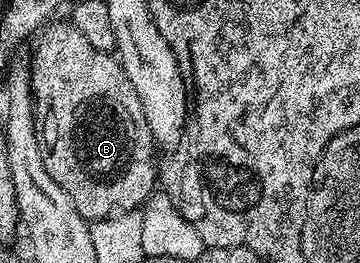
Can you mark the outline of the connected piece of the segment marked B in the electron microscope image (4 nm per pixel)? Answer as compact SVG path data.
M65 23L65 25L54 24L47 24L41 30L40 36L37 38L37 41L39 40L38 46L35 47L34 53L32 52L31 64L31 91L34 93L34 116L37 118L40 155L43 156L44 168L51 175L52 179L67 192L68 198L75 204L76 210L89 223L104 220L106 217L116 216L118 213L137 210L145 205L151 193L155 192L156 178L160 173L156 161L154 165L156 142L154 136L150 133L148 123L144 119L144 111L140 107L140 99L136 95L132 83L128 83L128 75L123 71L122 63L117 56L111 55L104 50L97 50L71 23Z

